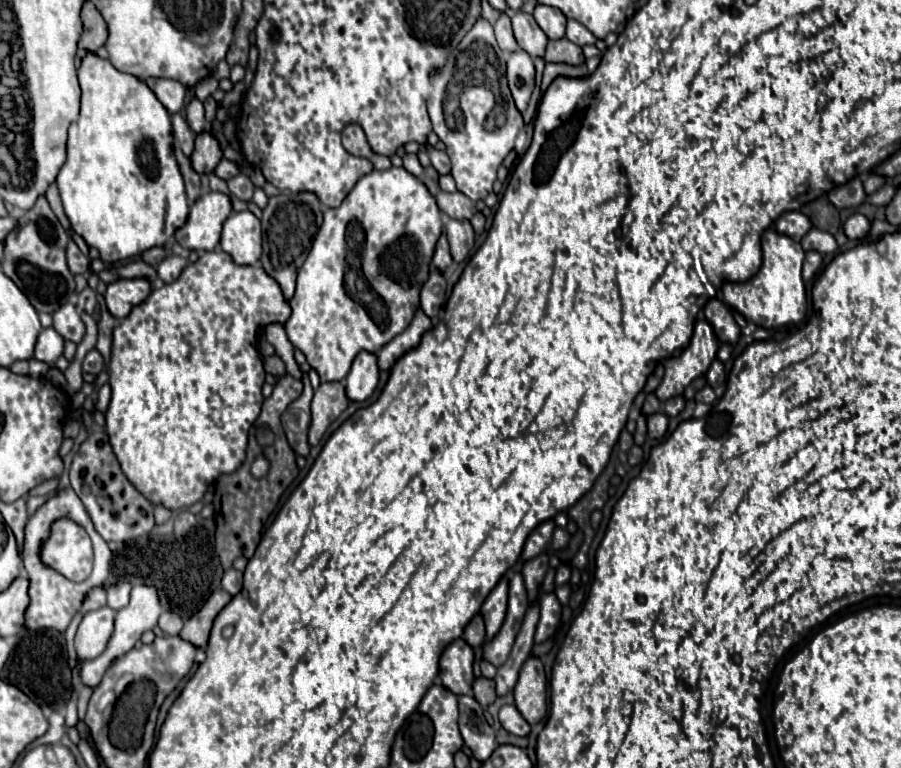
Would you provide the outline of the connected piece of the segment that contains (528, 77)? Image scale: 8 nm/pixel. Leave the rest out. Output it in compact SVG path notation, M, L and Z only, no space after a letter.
M522 49L510 53L506 63L506 79L518 111L526 111L534 89L534 63Z

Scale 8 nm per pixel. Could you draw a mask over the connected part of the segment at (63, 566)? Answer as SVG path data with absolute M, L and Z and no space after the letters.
M60 519L44 543L44 563L72 581L84 581L92 571L92 543L82 527L70 519Z

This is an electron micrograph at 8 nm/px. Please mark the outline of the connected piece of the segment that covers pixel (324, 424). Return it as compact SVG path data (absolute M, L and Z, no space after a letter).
M322 383L312 399L312 423L308 431L308 443L318 445L332 419L336 419L348 407L348 397L340 383Z

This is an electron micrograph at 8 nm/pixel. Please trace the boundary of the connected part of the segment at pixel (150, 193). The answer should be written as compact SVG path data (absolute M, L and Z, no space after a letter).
M88 53L82 59L82 65L78 69L78 79L80 79L80 87L82 87L82 109L80 109L80 117L78 121L74 121L68 129L68 159L64 163L64 167L58 173L56 185L62 197L62 205L66 211L66 217L70 219L72 229L90 245L96 247L100 251L100 259L104 263L120 263L132 257L138 257L142 251L150 249L150 247L158 247L164 245L176 229L180 229L186 219L188 219L188 201L186 201L186 191L184 191L184 181L180 175L180 169L176 167L176 159L172 153L172 123L170 123L170 115L168 111L164 111L164 107L160 107L160 101L156 99L156 95L152 95L152 91L148 91L148 85L142 83L140 79L136 79L134 75L116 71L112 67L110 61L100 59L94 53Z

